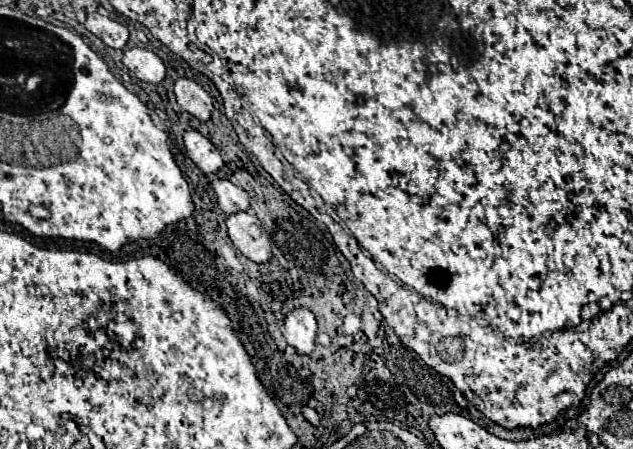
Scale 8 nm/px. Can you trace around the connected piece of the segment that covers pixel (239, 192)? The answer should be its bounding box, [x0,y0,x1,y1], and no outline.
[211,179,249,215]

